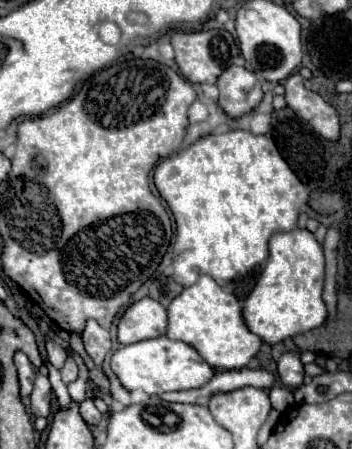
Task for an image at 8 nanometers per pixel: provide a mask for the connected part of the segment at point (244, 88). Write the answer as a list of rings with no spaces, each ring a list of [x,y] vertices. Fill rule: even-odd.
[[[229,66],[217,80],[219,88],[219,106],[231,116],[239,118],[249,114],[253,106],[249,104],[249,92],[257,84],[253,72],[243,66]]]

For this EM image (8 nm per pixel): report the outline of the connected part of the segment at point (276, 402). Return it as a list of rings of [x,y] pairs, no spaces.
[[[273,386],[269,390],[269,398],[271,398],[271,406],[277,408],[279,412],[287,412],[289,408],[295,406],[295,400],[293,400],[293,394],[289,388],[283,388],[283,386]]]

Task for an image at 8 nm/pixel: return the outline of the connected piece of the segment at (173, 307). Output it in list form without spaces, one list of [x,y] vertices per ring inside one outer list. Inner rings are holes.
[[[201,276],[167,306],[167,338],[193,346],[215,370],[241,370],[261,348],[261,340],[243,322],[239,300],[225,292],[211,276]]]

